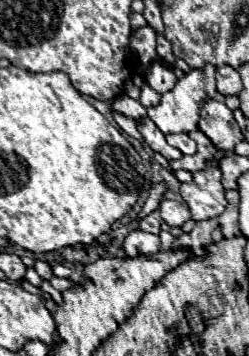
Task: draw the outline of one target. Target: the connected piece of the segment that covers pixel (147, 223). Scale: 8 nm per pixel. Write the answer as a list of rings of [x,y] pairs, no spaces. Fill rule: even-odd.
[[[154,210],[154,212],[150,212],[146,218],[140,220],[140,230],[144,230],[144,232],[152,232],[152,234],[158,234],[158,232],[160,232],[160,224],[162,224],[160,212]]]

